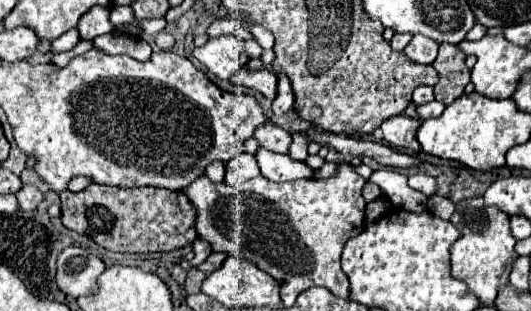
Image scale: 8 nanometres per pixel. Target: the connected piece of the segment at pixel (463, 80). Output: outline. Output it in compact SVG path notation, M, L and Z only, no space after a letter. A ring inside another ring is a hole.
M440 44L438 58L432 64L438 72L438 82L434 86L434 96L442 104L452 104L464 94L470 82L470 70L466 66L466 54L454 44Z

